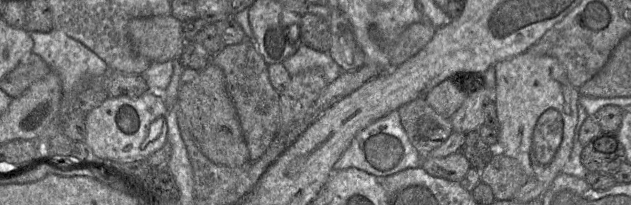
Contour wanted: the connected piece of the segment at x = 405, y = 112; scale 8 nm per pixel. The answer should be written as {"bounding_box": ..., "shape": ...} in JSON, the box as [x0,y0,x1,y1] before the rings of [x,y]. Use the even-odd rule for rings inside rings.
{"bounding_box":[398,97,453,155],"shape":[[[424,97],[401,106],[398,112],[409,141],[421,155],[441,146],[453,132],[450,118],[434,111]]]}

